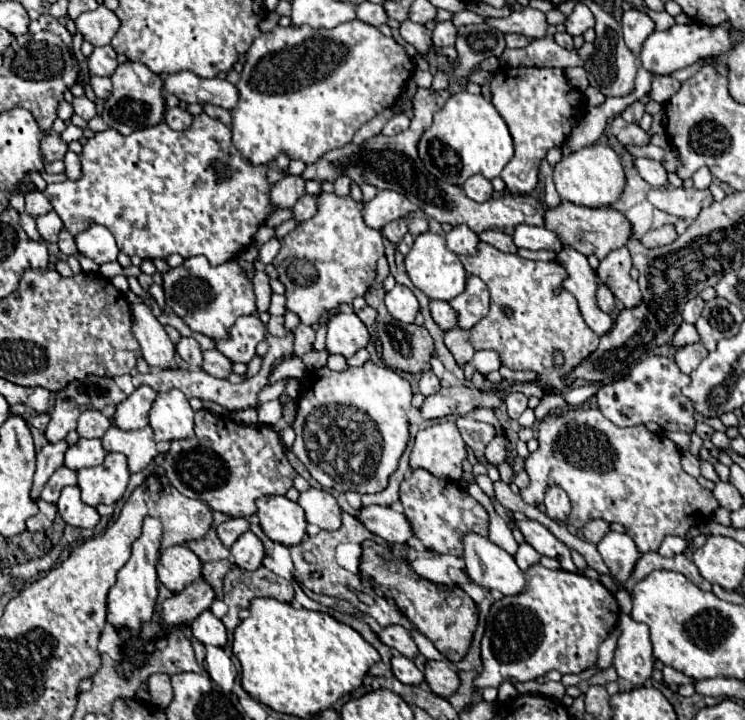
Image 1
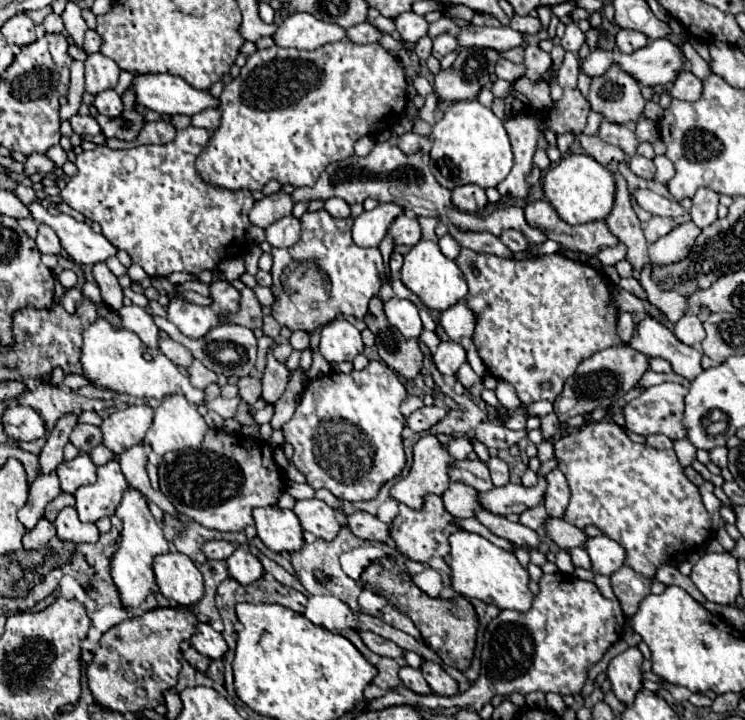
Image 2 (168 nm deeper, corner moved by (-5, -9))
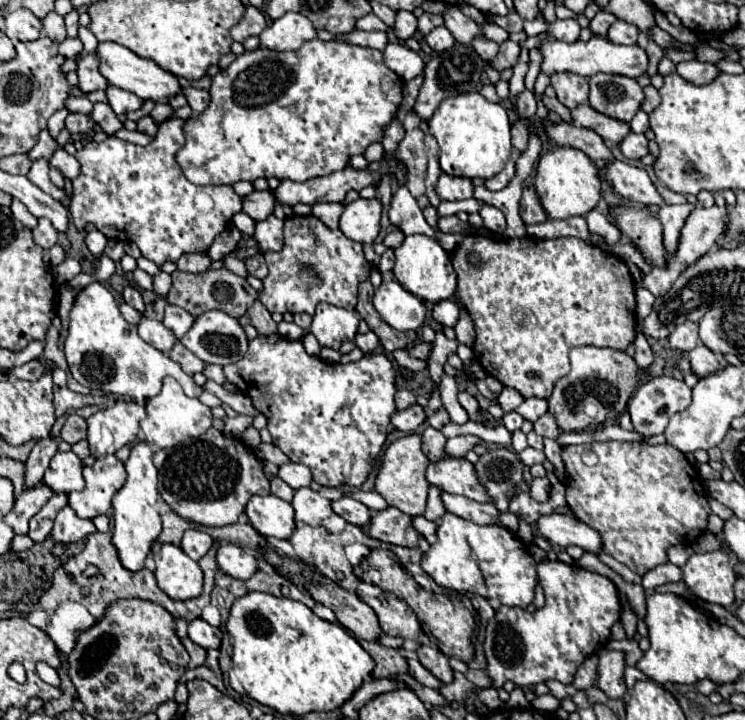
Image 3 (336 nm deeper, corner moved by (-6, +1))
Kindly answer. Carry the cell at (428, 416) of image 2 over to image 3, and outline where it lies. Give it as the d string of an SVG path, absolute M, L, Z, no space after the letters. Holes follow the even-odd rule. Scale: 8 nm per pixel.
M413 404L407 410L401 410L401 412L393 414L391 416L391 426L395 430L401 430L401 432L413 432L421 426L423 420L425 420L425 410L417 404Z

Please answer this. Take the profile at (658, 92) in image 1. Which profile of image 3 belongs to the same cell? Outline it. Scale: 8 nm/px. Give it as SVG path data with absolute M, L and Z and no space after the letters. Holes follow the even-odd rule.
M691 60L691 62L677 64L677 72L683 78L687 78L687 82L695 82L697 86L709 84L709 82L713 82L721 74L721 70L717 68L717 64L699 62L699 60Z

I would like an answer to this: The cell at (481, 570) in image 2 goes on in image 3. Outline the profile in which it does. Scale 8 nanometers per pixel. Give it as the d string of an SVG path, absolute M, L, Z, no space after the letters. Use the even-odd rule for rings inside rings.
M445 512L435 536L437 540L421 558L421 568L441 588L469 592L483 598L499 598L505 606L525 608L533 602L537 586L537 564L515 532L497 524L479 526Z

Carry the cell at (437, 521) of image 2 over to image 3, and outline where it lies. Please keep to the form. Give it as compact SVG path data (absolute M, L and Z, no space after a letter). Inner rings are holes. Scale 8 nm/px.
M387 508L383 512L371 514L367 530L371 538L377 538L387 544L397 544L397 546L411 548L417 546L419 540L419 532L411 526L411 516L395 508Z

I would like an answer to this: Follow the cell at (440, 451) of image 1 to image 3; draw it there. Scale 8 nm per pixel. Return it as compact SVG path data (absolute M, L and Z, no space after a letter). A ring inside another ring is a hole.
M407 434L395 442L389 444L385 454L379 462L379 474L375 478L375 492L379 492L389 506L399 508L407 516L421 516L425 512L427 502L427 462L429 458L421 452L421 436L419 434Z

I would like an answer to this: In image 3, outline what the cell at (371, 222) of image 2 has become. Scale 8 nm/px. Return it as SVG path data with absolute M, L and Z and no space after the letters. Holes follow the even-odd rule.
M359 198L351 204L345 204L345 210L339 218L339 230L355 242L373 244L379 234L379 218L381 202L377 198Z

